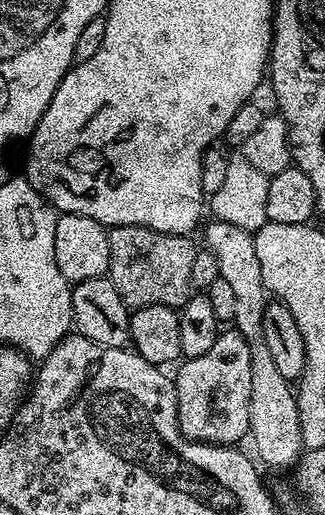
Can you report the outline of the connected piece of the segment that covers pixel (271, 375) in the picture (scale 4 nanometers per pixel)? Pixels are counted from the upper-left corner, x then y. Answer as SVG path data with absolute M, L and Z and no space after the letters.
M218 219L204 232L207 251L218 258L220 279L234 289L234 328L246 338L250 346L250 440L256 443L255 455L260 455L261 465L269 464L272 468L288 468L299 461L302 455L303 440L299 433L298 406L293 385L278 371L278 366L266 350L266 334L262 334L262 314L270 295L262 282L261 267L258 264L253 233L238 226L230 226Z

